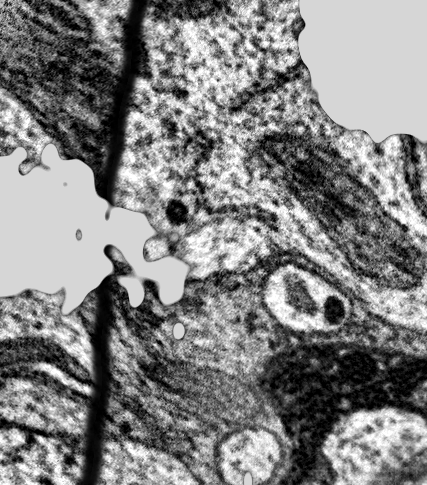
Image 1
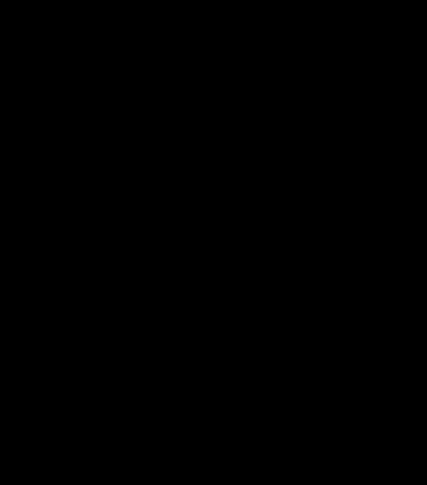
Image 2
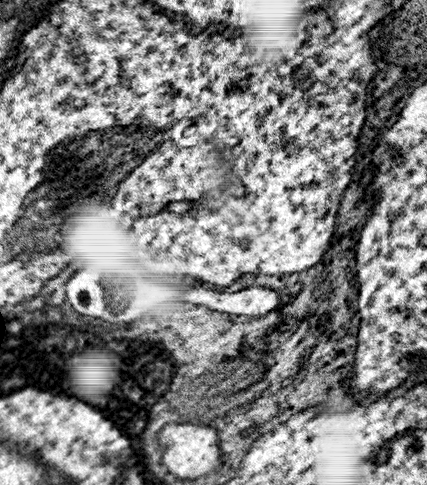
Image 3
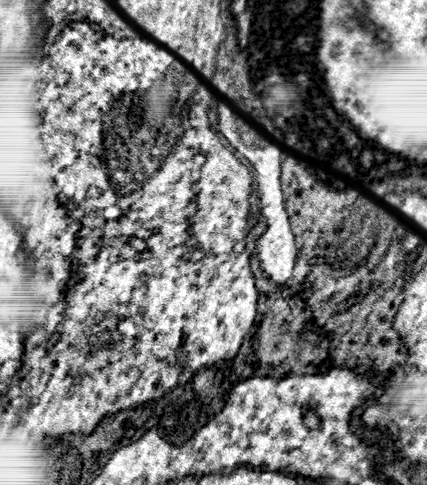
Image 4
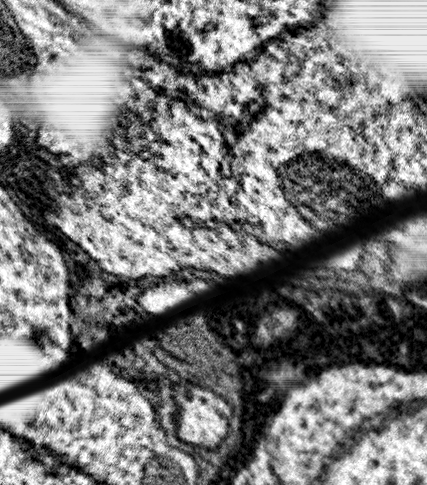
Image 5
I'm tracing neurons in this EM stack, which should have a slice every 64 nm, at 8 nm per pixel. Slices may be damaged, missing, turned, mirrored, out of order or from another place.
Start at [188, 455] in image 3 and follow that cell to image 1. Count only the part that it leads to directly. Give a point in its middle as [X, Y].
[249, 458]

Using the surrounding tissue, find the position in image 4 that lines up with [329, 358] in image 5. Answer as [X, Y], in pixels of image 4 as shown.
[324, 117]

